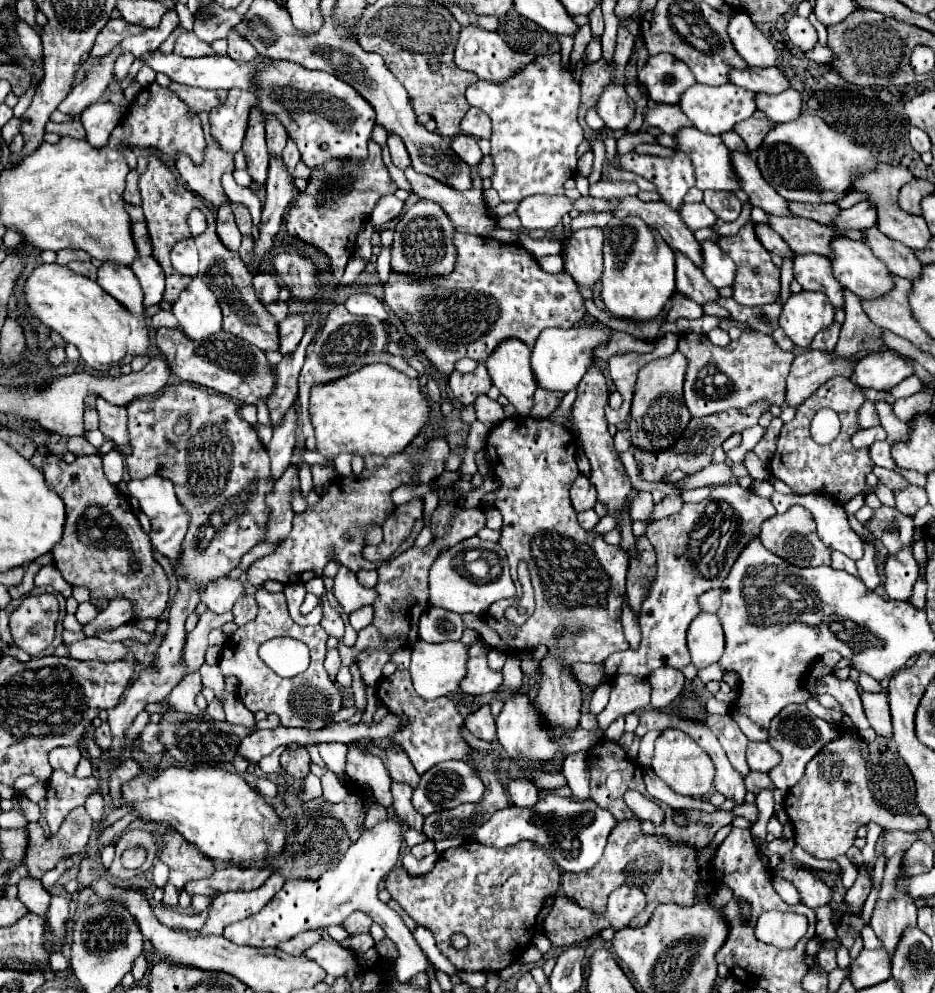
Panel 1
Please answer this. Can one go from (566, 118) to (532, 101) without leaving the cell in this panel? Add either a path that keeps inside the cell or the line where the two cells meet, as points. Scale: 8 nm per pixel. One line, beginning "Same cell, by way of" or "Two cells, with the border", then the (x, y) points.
Same cell, by way of (549, 116)

